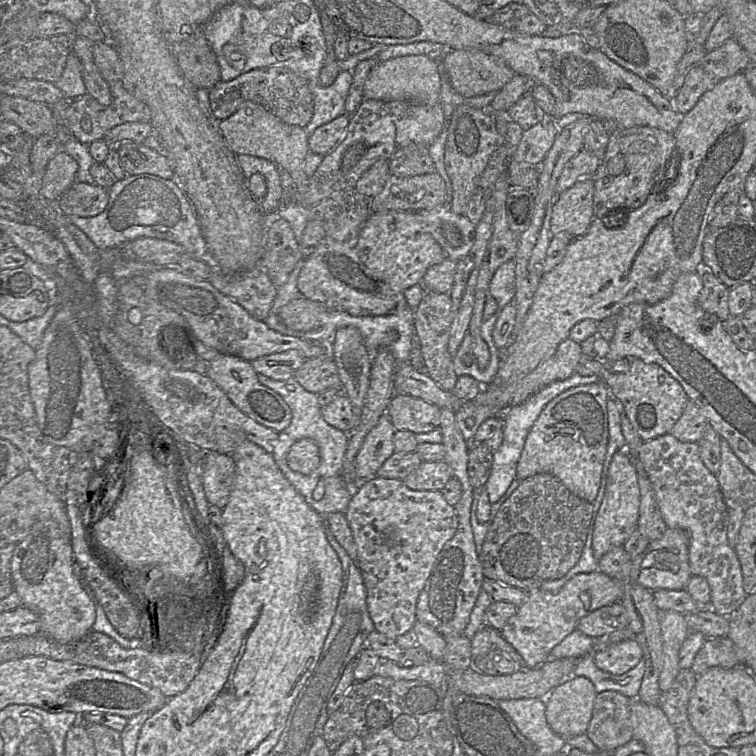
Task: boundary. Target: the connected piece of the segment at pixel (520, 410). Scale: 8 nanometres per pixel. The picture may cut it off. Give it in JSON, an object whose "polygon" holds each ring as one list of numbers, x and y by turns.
{"polygon":[[574,373,567,379,555,381,542,388,540,391,530,396,522,403,508,407,504,413,500,415,503,421,502,442,500,446,492,453,491,471,486,483,484,484,491,504,499,500,499,498,504,495,512,481,516,478,517,462,521,455,525,438,545,405,567,389,580,385,593,384,600,381,601,380,597,375,582,376]]}

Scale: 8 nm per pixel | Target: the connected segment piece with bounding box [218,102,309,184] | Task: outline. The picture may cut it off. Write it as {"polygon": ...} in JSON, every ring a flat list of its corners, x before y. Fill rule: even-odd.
{"polygon":[[244,102,235,113,220,121,218,130,233,154,250,155,271,161,277,167,286,170,298,184,308,178,302,169,304,159,309,152,304,128,287,125,262,106]]}

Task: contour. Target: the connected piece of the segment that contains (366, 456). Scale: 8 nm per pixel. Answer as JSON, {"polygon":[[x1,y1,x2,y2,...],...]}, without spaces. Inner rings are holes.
{"polygon":[[383,415,369,431,355,456,355,470,360,481,376,475,381,464,394,453,394,429,389,417]]}

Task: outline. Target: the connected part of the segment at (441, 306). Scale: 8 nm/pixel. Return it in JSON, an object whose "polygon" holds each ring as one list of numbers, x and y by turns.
{"polygon":[[424,292,418,306,413,310,414,335,418,339,423,358,423,371,444,391,451,392,457,376,448,351,449,330,452,321,452,303,448,294]]}

